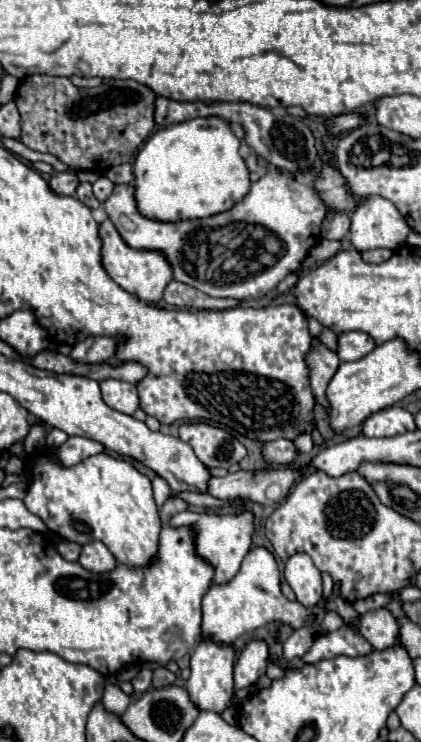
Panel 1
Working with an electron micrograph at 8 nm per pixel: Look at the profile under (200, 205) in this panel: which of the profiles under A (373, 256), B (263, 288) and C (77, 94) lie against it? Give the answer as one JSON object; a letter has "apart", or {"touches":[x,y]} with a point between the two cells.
{"A":"apart","B":{"touches":[184,219]},"C":{"touches":[140,146]}}

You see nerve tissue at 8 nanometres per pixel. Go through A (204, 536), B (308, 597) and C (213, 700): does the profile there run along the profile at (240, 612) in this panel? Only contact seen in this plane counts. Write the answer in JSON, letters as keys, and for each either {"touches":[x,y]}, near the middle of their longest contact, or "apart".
{"A":{"touches":[237,570]},"B":{"touches":[305,605]},"C":{"touches":[217,640]}}

